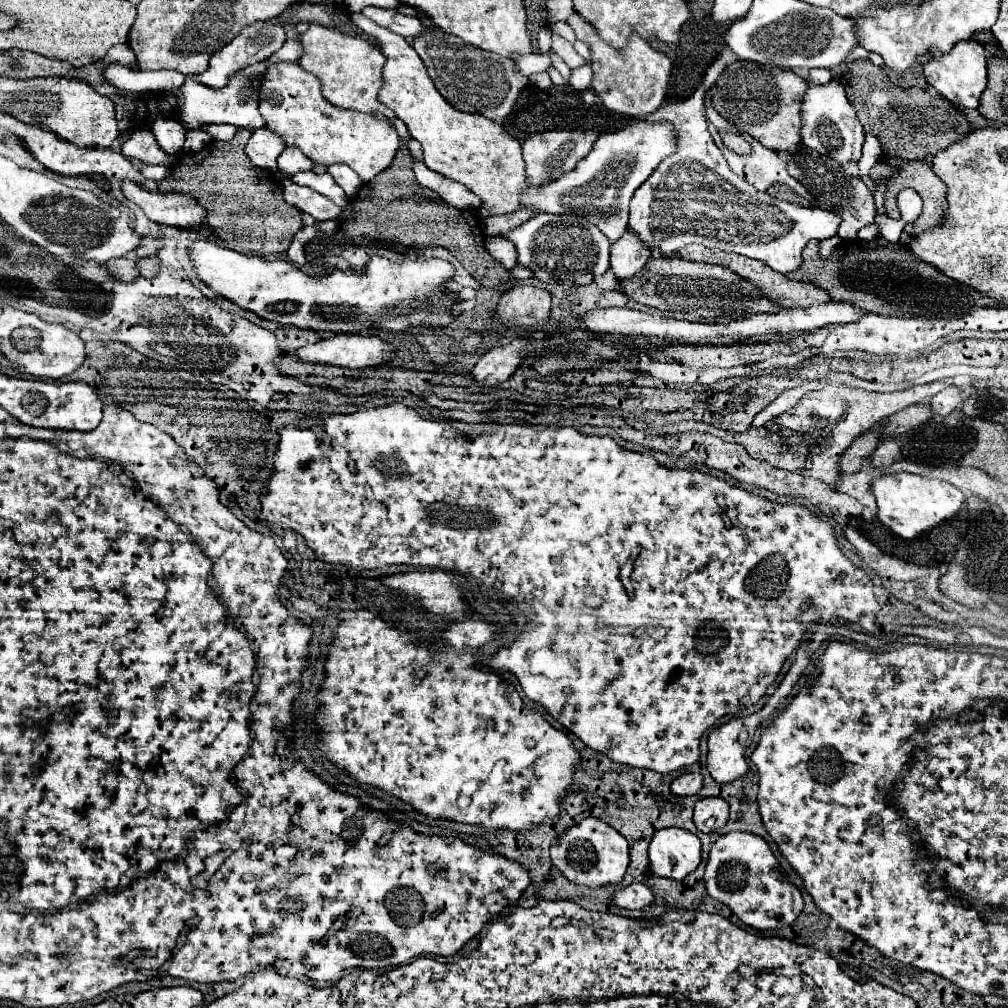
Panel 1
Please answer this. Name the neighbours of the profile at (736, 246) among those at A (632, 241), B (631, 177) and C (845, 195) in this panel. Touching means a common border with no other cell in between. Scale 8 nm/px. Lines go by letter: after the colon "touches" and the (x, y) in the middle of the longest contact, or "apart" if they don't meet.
A: touches (640, 238)
B: touches (657, 166)
C: touches (834, 211)

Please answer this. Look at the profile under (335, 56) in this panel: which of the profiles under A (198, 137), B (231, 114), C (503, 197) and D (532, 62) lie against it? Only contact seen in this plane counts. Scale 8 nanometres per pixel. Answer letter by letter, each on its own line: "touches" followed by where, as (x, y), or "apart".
A: apart
B: touches (302, 46)
C: touches (383, 82)
D: apart

